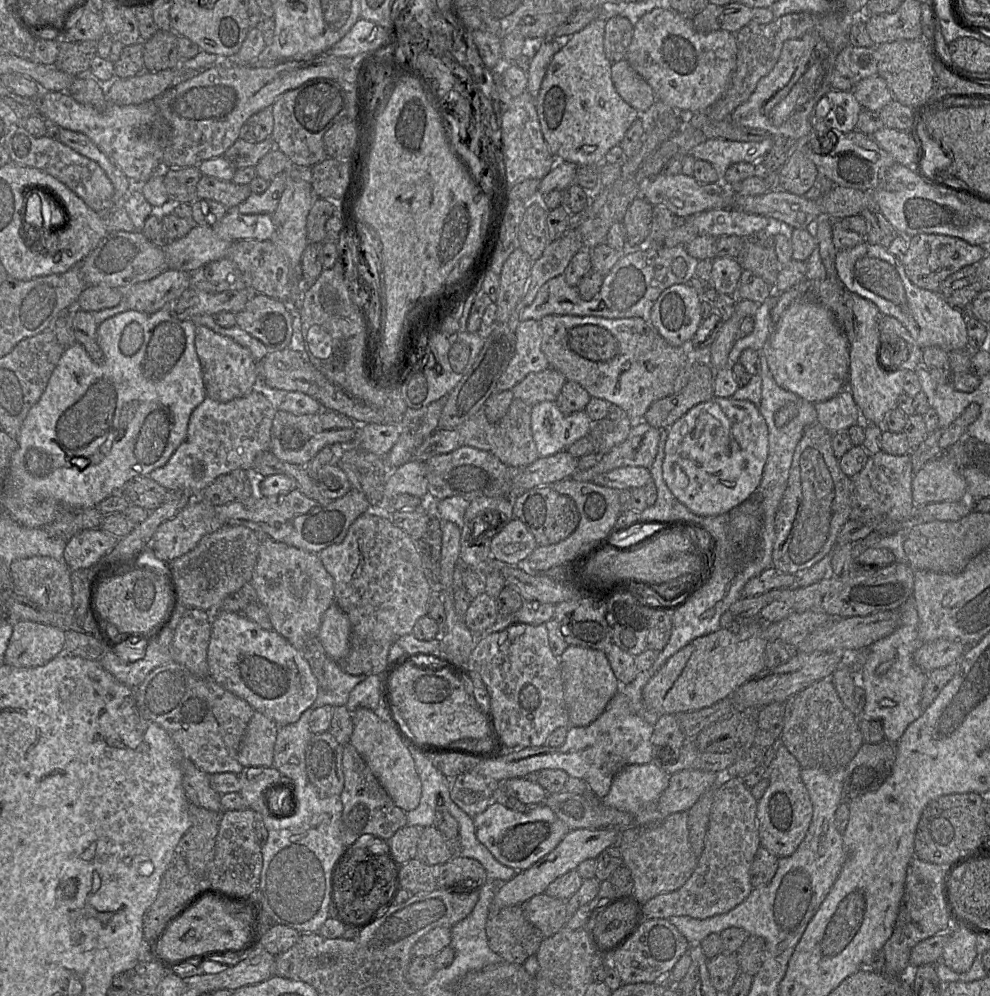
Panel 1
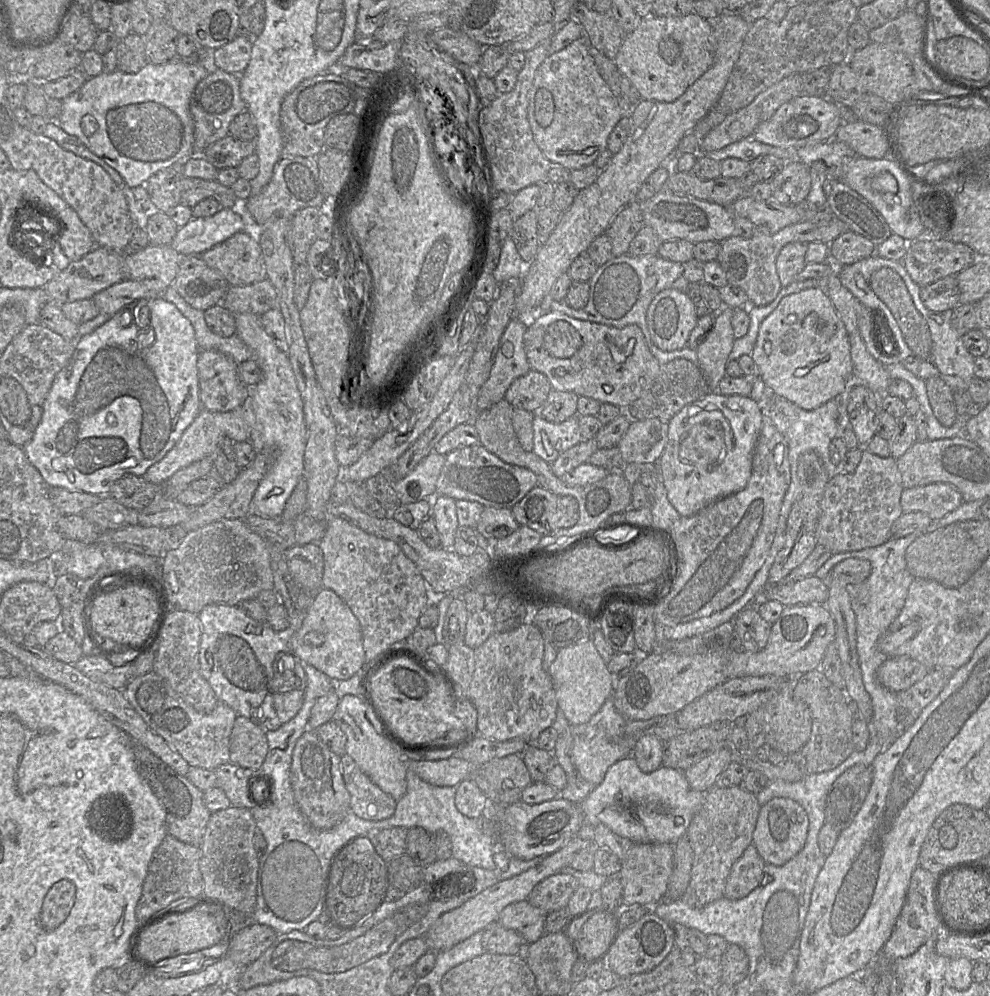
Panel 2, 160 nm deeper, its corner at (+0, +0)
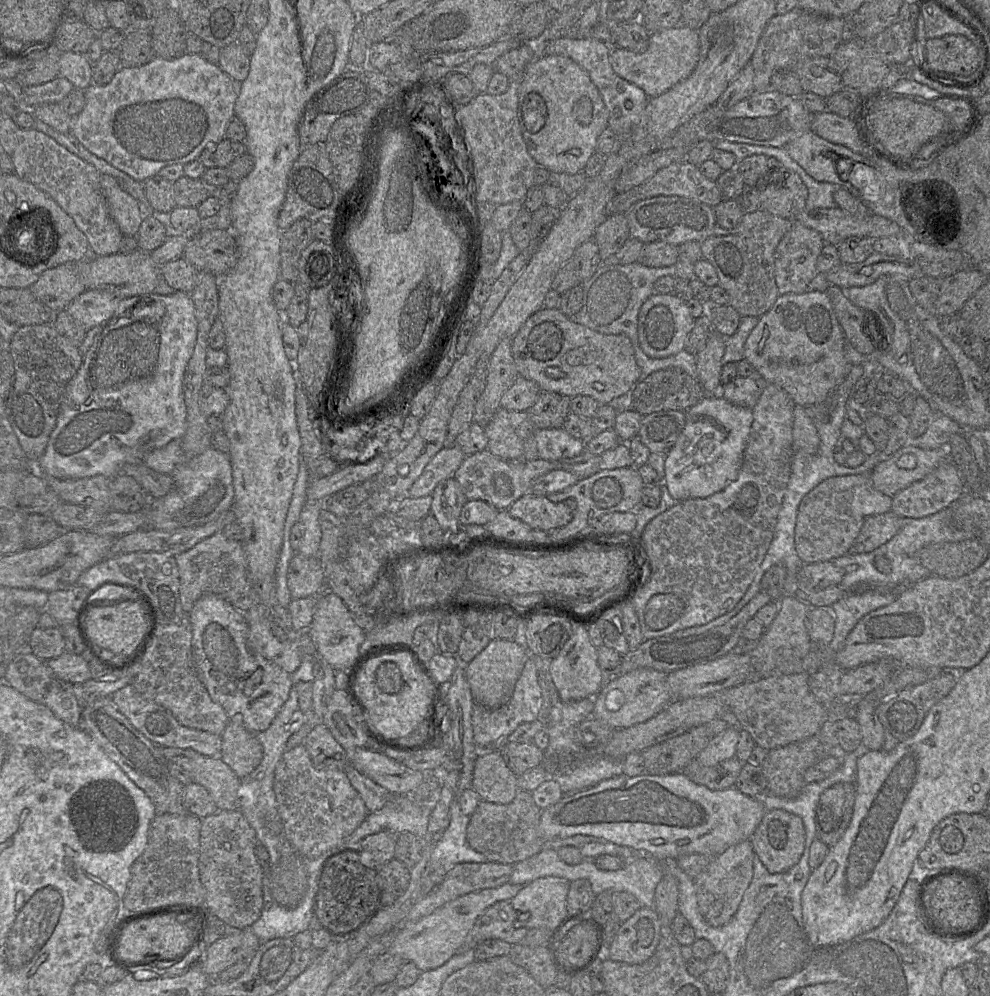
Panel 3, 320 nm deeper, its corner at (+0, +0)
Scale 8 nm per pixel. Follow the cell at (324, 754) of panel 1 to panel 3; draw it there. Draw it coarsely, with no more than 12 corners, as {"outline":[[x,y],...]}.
{"outline":[[284,752],[273,789],[286,839],[308,858],[369,813],[344,770]]}

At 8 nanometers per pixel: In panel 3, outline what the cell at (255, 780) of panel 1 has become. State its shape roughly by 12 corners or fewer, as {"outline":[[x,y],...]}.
{"outline":[[163,747],[219,810],[239,810],[240,778],[221,758]]}

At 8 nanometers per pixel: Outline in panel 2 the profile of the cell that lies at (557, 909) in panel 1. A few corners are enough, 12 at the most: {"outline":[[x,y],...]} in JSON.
{"outline":[[527,900],[498,916],[505,928],[531,944],[544,934],[547,912]]}

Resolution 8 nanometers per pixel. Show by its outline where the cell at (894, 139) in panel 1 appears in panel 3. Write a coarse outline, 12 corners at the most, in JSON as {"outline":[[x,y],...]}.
{"outline":[[812,116],[811,130],[855,153],[867,153],[850,117]]}

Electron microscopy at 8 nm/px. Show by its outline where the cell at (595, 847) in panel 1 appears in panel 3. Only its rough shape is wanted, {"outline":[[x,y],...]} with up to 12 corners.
{"outline":[[523,887],[460,896],[396,930],[386,952],[435,969],[460,950],[489,906]]}

